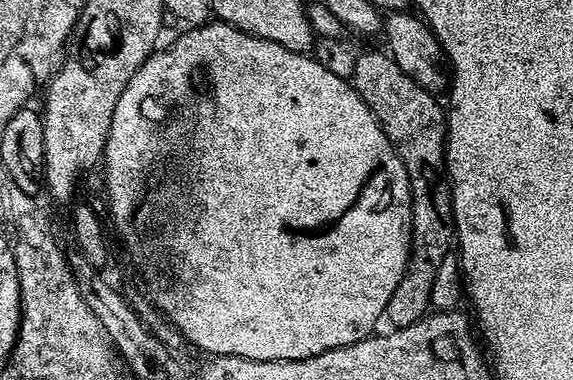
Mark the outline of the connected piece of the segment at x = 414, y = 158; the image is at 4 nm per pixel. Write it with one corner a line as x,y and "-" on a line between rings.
384,51
361,52
356,59
350,82
358,96
370,107
382,131
395,147
408,172
412,188
412,256
398,291
390,295
384,317
392,329
405,329
429,312
431,285
435,273
454,241
452,223
452,187
444,168
446,113
435,96
406,75

